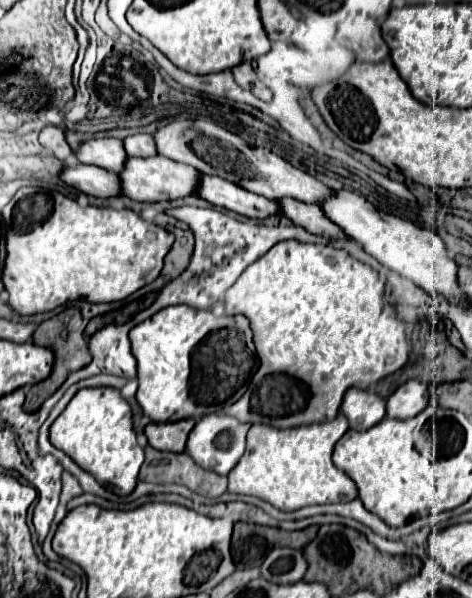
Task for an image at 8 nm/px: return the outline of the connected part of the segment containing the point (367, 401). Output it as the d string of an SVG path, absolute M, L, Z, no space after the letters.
M351 388L351 390L347 390L345 396L343 396L343 402L341 402L341 414L347 418L351 430L369 430L371 426L379 424L379 422L385 418L385 400L383 400L381 396L377 396L375 392Z

